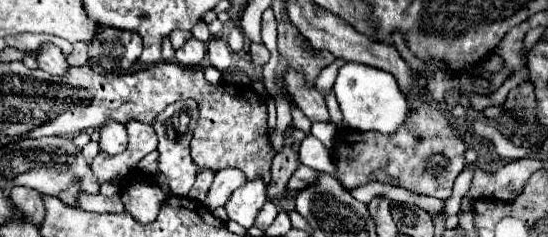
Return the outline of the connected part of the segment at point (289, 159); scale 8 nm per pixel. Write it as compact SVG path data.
M295 129L291 133L291 139L287 139L283 143L283 151L273 157L273 163L271 163L271 181L267 183L267 195L271 199L279 197L285 191L285 185L287 185L289 177L293 175L295 167L299 165L299 157L297 157L297 153L293 153L291 145L295 141L301 141L303 137L305 137L305 133L299 131L299 129Z

